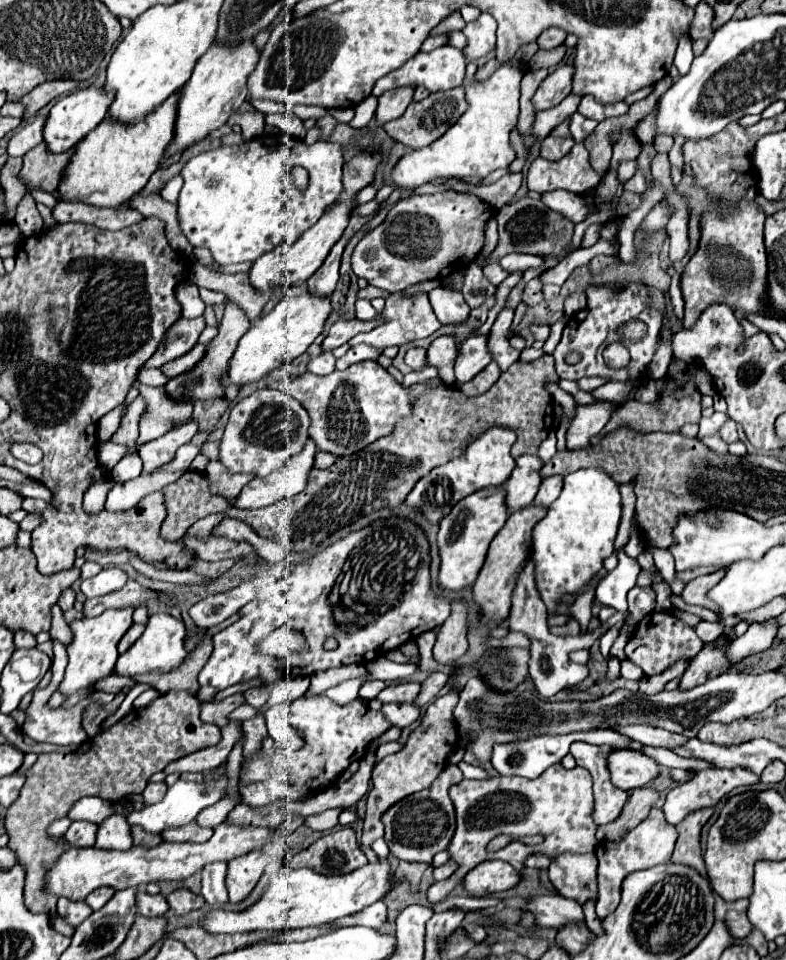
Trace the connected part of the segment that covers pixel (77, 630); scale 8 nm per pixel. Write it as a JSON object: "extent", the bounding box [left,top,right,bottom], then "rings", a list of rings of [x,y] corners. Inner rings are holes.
{"extent":[59,607,135,707],"rings":[[[125,607],[125,609],[107,609],[105,613],[101,613],[99,617],[93,619],[79,619],[71,623],[71,631],[73,631],[73,643],[67,647],[69,653],[69,665],[65,671],[65,679],[59,687],[61,693],[67,695],[67,701],[63,703],[65,707],[71,707],[75,703],[79,703],[83,697],[91,695],[93,691],[89,689],[95,681],[107,677],[113,667],[115,661],[119,657],[117,653],[117,643],[119,639],[127,633],[127,629],[133,625],[133,615],[135,607]]]}

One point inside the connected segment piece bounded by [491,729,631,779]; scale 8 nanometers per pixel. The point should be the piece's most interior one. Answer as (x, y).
(528, 758)

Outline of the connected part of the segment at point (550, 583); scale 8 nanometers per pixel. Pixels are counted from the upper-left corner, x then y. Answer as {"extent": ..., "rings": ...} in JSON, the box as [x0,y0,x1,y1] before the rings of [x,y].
{"extent":[531,467,621,615],"rings":[[[599,467],[579,469],[575,473],[565,475],[565,485],[561,497],[549,507],[549,513],[545,519],[541,519],[533,529],[533,545],[531,545],[531,559],[535,561],[535,581],[537,591],[543,599],[543,603],[549,609],[549,615],[555,615],[553,609],[557,607],[557,601],[561,595],[577,593],[591,577],[603,567],[603,559],[609,557],[613,551],[613,541],[617,535],[621,519],[621,493],[619,485]]]}

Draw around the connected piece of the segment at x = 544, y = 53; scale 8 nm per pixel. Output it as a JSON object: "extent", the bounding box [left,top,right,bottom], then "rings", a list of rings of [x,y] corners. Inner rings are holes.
{"extent":[529,44,567,68],"rings":[[[564,44],[552,49],[552,50],[538,50],[532,57],[529,65],[548,65],[548,68],[555,66],[562,61],[566,54],[567,47]]]}

